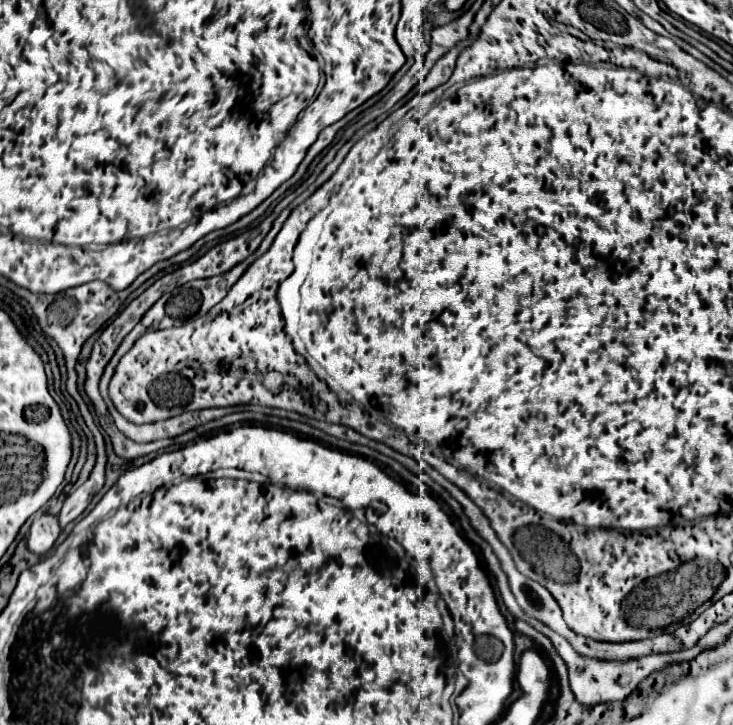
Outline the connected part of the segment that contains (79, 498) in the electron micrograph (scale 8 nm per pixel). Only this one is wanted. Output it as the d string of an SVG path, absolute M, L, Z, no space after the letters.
M102 455L102 471L92 471L88 481L84 485L80 485L74 493L68 495L68 499L60 511L62 527L72 523L76 517L80 517L86 511L86 507L90 505L92 497L104 487L104 471L106 471L106 455Z

